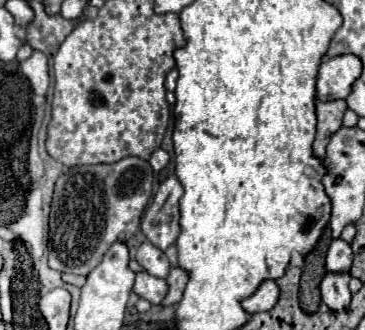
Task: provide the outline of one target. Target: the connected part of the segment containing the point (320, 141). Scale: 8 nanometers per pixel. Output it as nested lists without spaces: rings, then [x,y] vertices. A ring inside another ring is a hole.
[[[333,100],[333,102],[317,102],[317,136],[315,136],[315,156],[323,158],[325,156],[325,148],[331,140],[331,136],[341,128],[343,122],[343,114],[347,110],[345,100]]]

